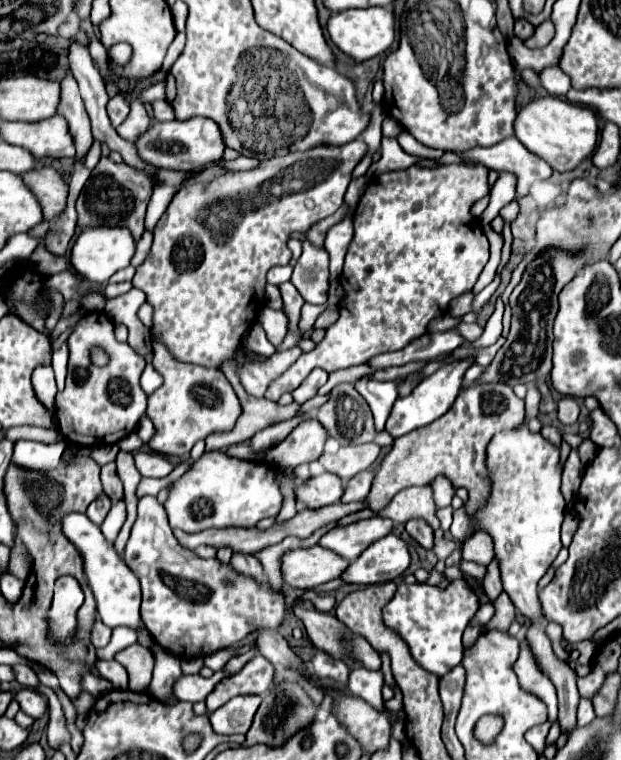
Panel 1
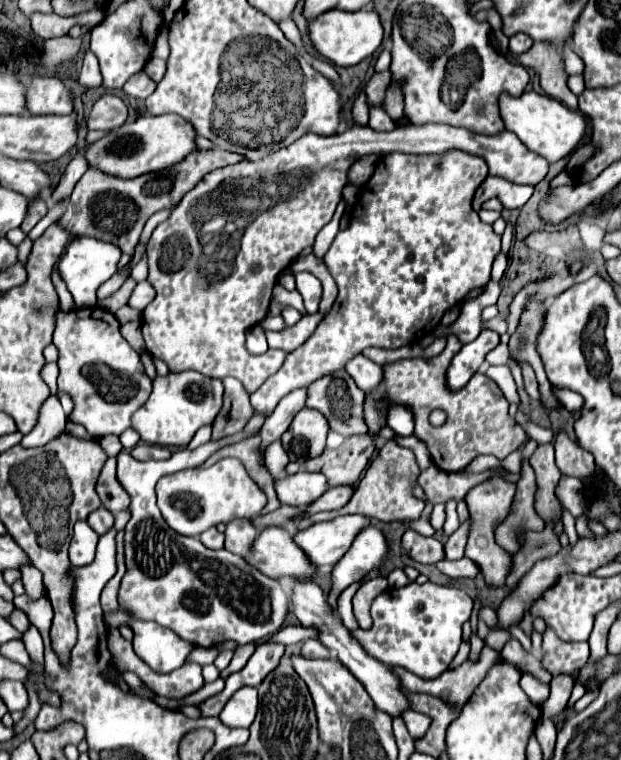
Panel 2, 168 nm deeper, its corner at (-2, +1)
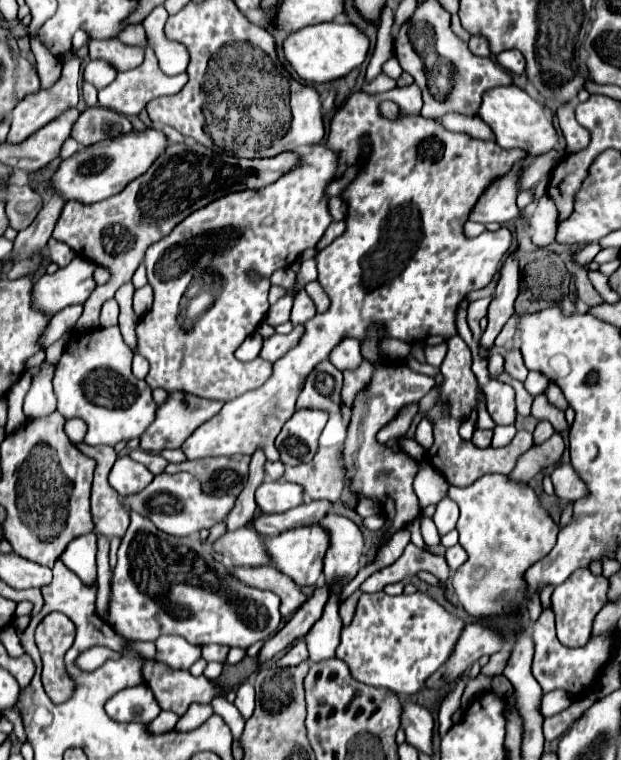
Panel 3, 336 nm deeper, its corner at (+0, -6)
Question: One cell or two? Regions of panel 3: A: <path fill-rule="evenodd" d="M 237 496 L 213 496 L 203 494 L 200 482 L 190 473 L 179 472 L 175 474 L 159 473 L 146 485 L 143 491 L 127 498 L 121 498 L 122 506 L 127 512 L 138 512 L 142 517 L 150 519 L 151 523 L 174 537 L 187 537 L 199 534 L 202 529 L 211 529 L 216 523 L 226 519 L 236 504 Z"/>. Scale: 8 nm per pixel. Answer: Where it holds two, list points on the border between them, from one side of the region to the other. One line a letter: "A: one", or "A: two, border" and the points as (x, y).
A: one

